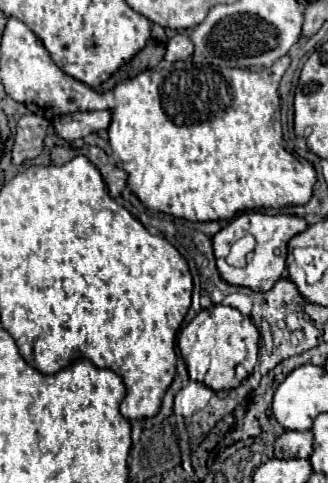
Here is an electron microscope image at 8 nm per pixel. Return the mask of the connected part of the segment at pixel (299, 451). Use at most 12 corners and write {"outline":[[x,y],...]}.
{"outline":[[284,431],[276,459],[308,459],[312,431]]}

